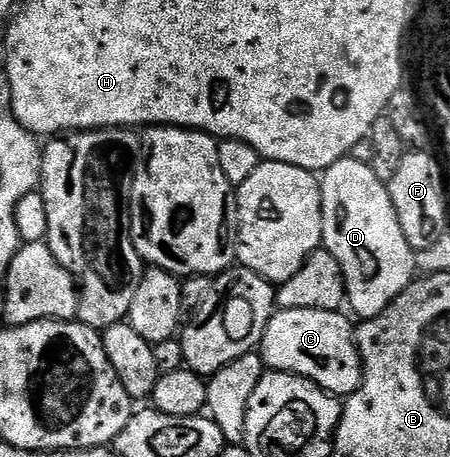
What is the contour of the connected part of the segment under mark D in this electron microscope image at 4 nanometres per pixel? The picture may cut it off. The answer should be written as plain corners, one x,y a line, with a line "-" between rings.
354,156
341,158
332,164
321,175
322,188
322,246
336,260
340,260
340,268
346,277
346,297
349,309
359,314
359,319
374,318
396,296
407,290
416,277
416,252
408,244
404,232
400,228
400,220
396,216
396,208
390,199
387,183
381,182
376,172
370,167
369,161
357,162

